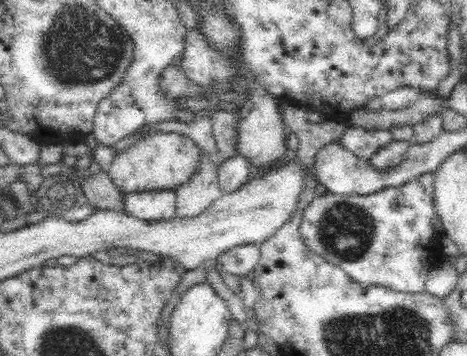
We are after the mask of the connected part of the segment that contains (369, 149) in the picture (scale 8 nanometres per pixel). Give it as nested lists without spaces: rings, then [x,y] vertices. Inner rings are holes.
[[[358,126],[347,127],[342,137],[338,142],[341,142],[352,154],[366,161],[394,140],[392,133],[388,130],[366,130]]]

